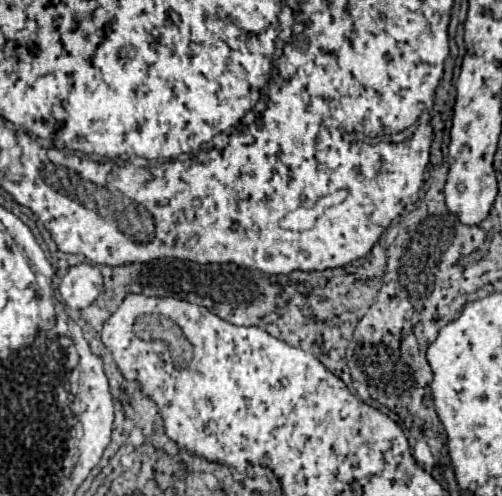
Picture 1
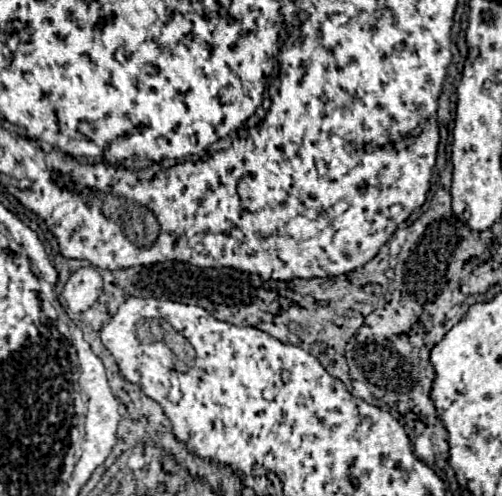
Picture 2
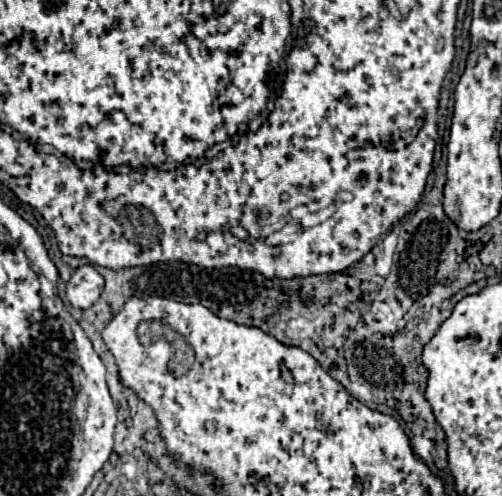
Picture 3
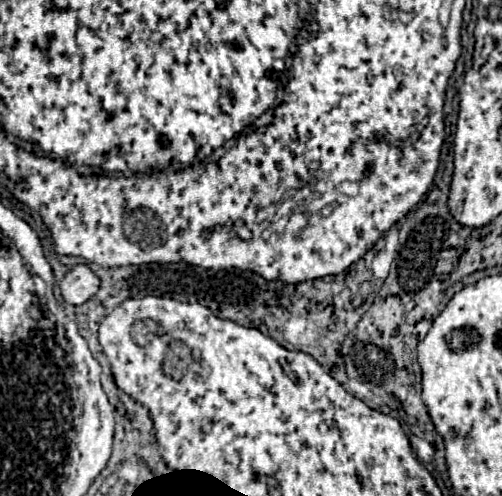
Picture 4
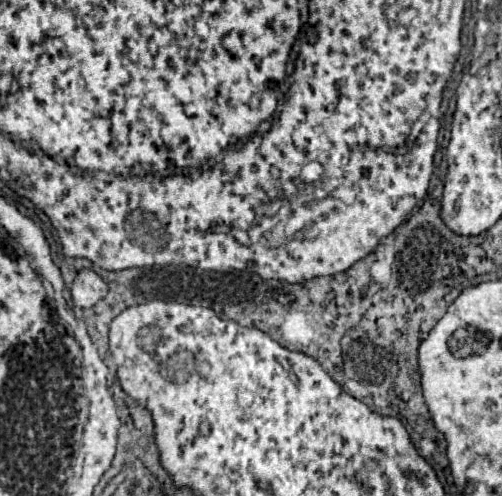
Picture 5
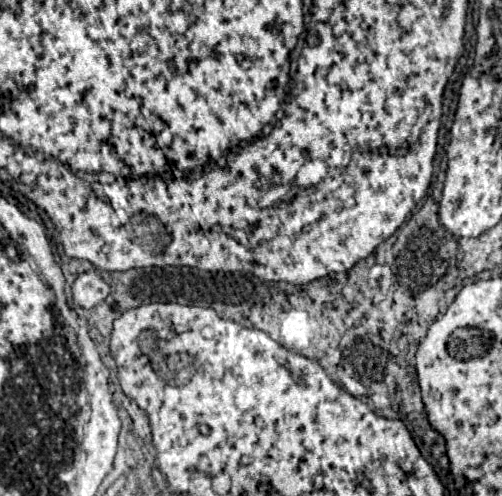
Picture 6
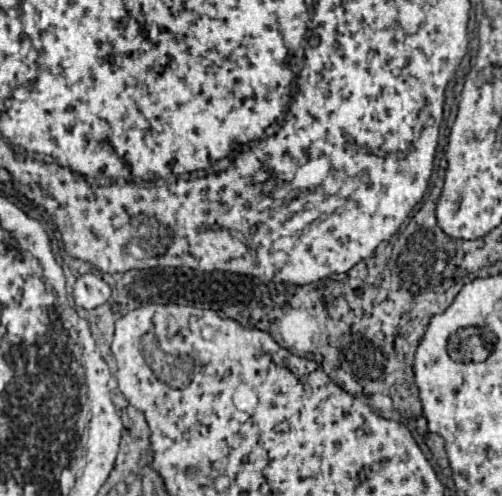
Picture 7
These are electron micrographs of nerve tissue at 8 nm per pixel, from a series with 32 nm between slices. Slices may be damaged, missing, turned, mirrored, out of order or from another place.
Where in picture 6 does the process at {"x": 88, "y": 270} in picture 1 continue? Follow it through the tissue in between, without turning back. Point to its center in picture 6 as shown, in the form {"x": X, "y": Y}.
{"x": 90, "y": 289}

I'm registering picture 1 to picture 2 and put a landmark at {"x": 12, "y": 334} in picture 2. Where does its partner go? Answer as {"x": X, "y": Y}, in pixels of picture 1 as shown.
{"x": 13, "y": 333}

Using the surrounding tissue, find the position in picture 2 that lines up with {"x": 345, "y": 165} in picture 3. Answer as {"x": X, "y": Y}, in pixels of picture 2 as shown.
{"x": 345, "y": 174}

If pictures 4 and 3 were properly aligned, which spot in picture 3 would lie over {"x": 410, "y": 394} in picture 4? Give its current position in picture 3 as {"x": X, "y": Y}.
{"x": 412, "y": 393}

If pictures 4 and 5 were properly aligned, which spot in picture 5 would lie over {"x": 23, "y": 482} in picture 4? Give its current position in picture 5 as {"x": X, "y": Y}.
{"x": 27, "y": 478}

